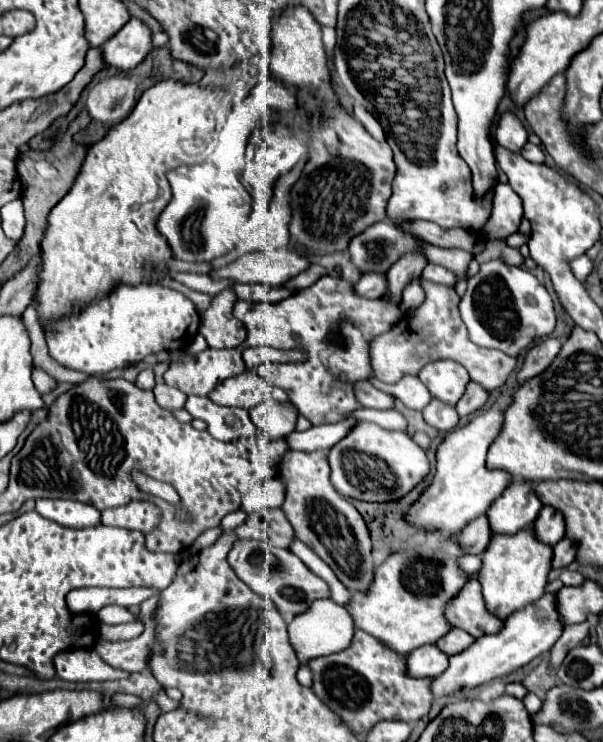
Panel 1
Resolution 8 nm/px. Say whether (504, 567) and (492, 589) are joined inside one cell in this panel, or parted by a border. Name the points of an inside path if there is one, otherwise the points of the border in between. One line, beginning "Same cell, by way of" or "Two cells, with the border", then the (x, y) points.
Same cell, by way of (492, 576)

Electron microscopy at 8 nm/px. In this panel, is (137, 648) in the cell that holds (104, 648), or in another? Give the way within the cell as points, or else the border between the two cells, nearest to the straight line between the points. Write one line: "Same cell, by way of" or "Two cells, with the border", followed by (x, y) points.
Same cell, by way of (120, 656)

